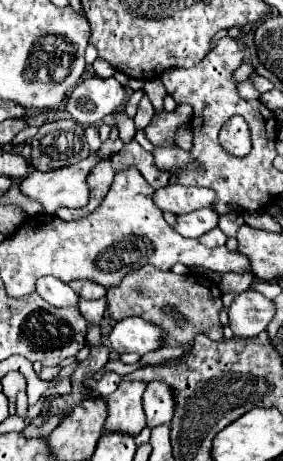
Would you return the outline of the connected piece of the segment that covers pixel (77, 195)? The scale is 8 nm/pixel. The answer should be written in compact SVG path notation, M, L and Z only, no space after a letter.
M90 153L86 159L82 159L80 163L74 163L74 165L66 165L66 167L60 167L60 169L54 169L54 171L30 171L28 177L20 183L20 189L24 195L36 199L38 203L42 203L44 207L44 213L56 213L56 209L60 207L86 207L88 205L88 199L90 199L90 187L86 183L90 171L98 165L100 157L98 153Z

